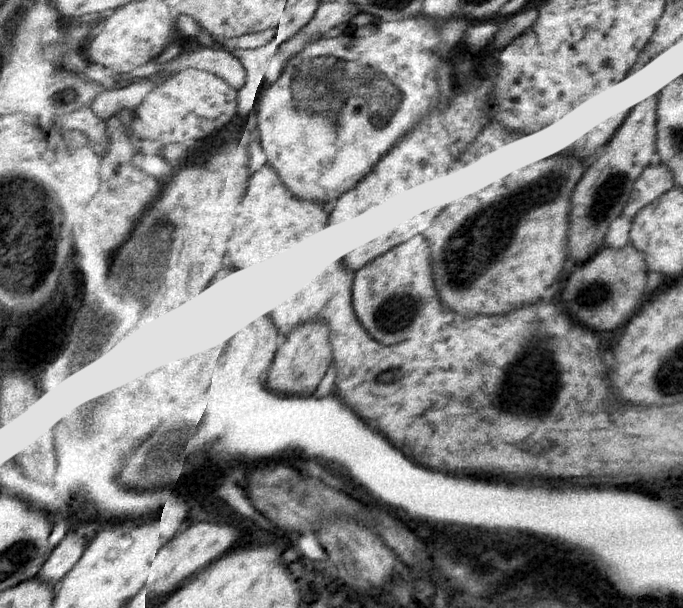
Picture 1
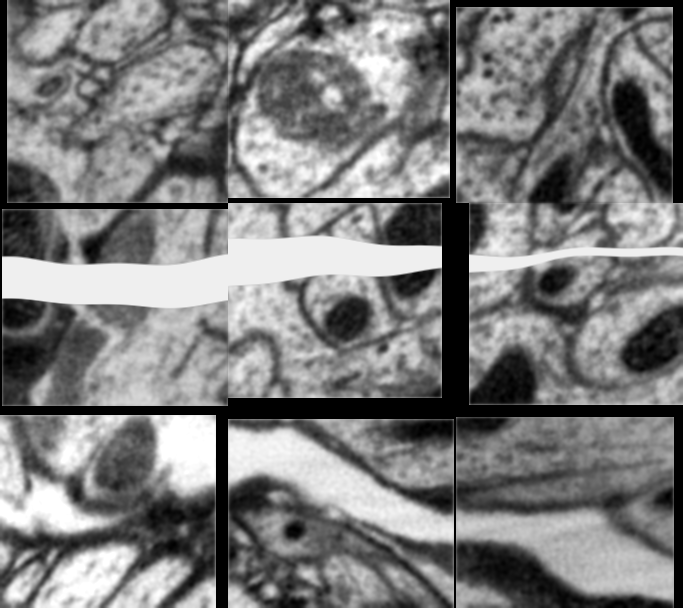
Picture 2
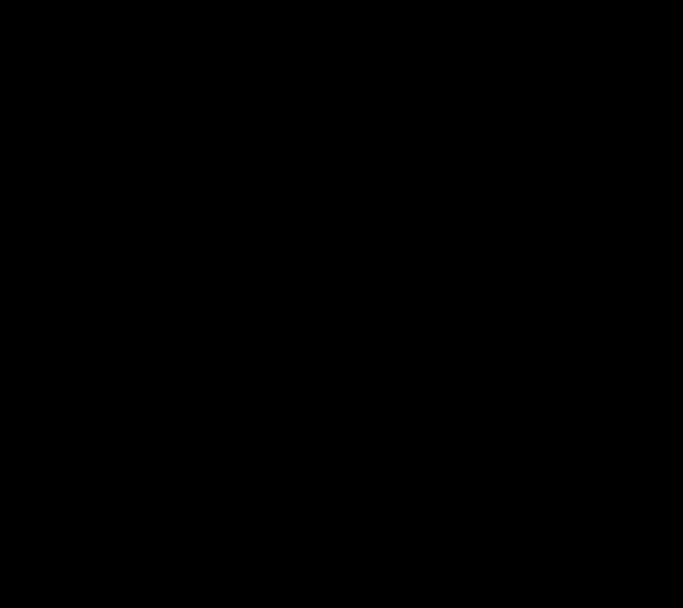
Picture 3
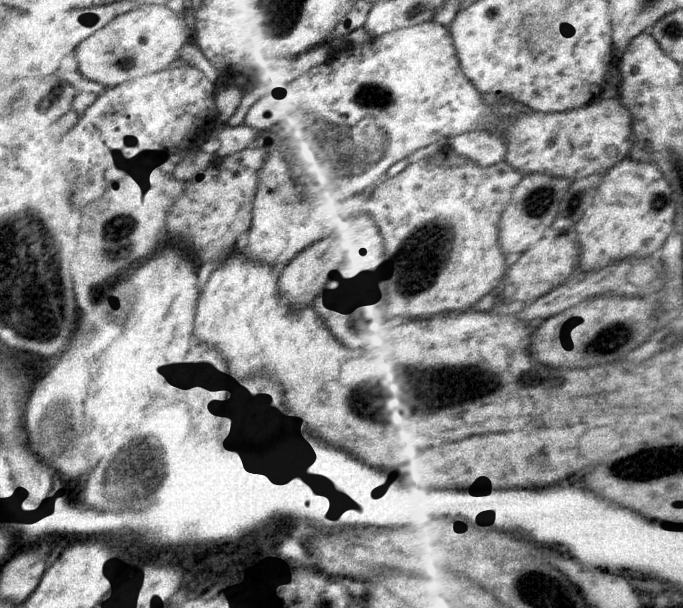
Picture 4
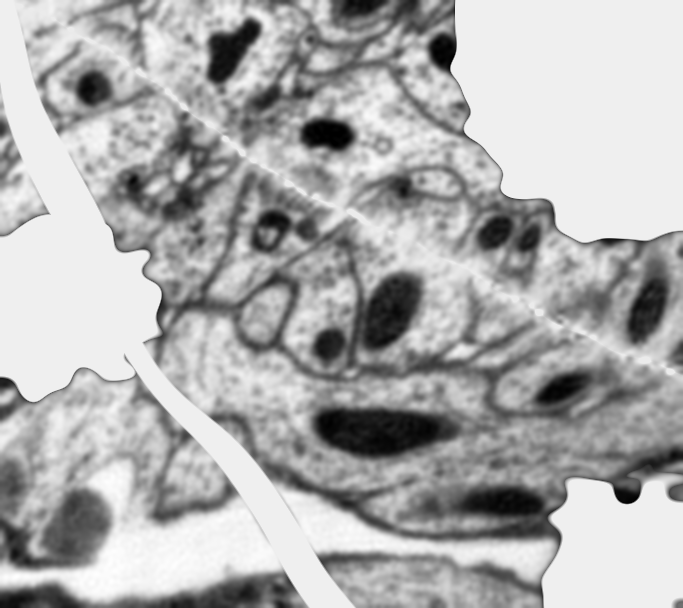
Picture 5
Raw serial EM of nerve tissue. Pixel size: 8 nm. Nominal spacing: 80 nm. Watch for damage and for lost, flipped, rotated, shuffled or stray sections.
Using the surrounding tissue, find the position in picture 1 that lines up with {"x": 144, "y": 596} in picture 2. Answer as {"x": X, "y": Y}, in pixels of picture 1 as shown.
{"x": 177, "y": 567}

